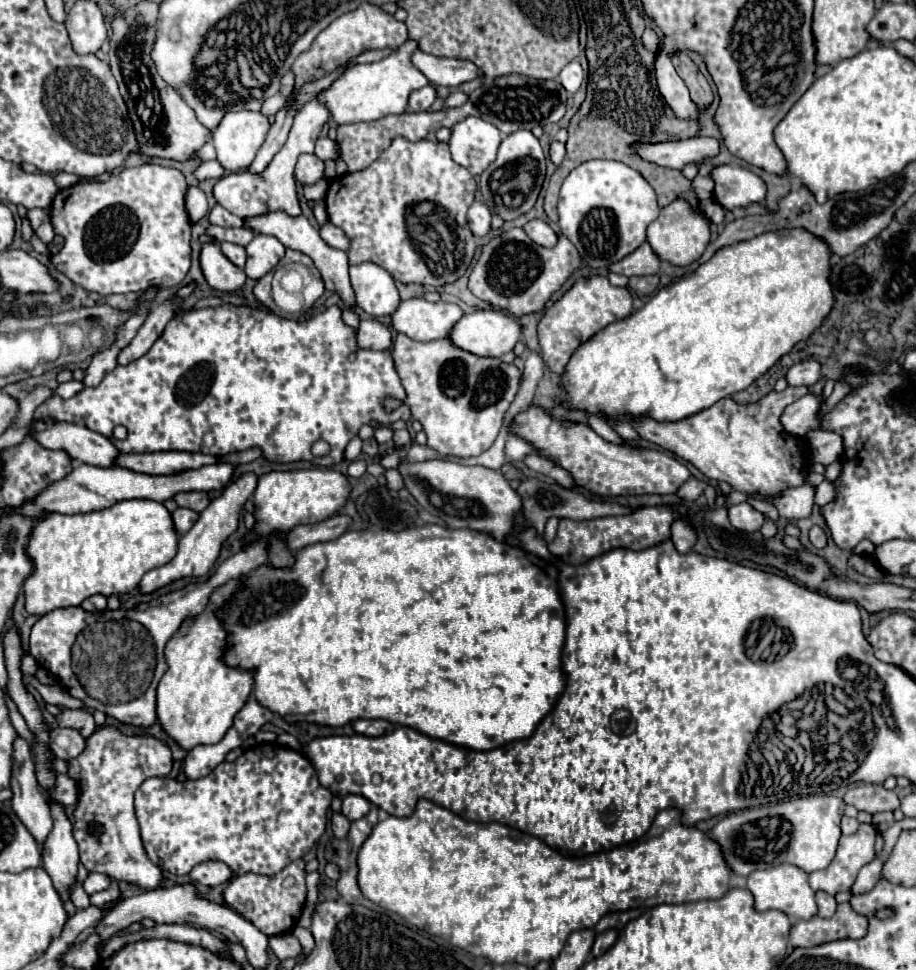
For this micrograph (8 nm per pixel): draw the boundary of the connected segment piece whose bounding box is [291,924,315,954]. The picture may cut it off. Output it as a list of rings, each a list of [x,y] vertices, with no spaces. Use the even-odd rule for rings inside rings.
[[[297,924],[295,928],[293,928],[293,932],[291,931],[291,934],[299,940],[301,946],[303,946],[305,950],[305,954],[309,954],[309,952],[314,949],[315,941],[310,930],[304,929]]]

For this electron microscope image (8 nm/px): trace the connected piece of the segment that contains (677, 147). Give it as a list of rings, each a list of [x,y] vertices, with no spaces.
[[[689,138],[675,142],[633,142],[631,148],[637,156],[647,162],[665,166],[665,168],[683,168],[685,164],[701,162],[707,156],[719,152],[719,142],[715,138]]]

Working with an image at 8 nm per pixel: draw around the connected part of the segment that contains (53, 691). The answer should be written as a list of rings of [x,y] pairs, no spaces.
[[[23,674],[23,681],[32,685],[47,704],[62,705],[69,709],[80,709],[83,706],[80,700],[73,698],[67,691],[58,686],[41,684],[35,677],[27,676],[27,674]]]

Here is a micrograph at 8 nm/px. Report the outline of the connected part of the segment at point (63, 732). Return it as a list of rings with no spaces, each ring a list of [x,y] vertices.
[[[55,728],[51,730],[49,746],[57,758],[71,760],[81,756],[81,752],[85,750],[85,738],[73,728]]]

